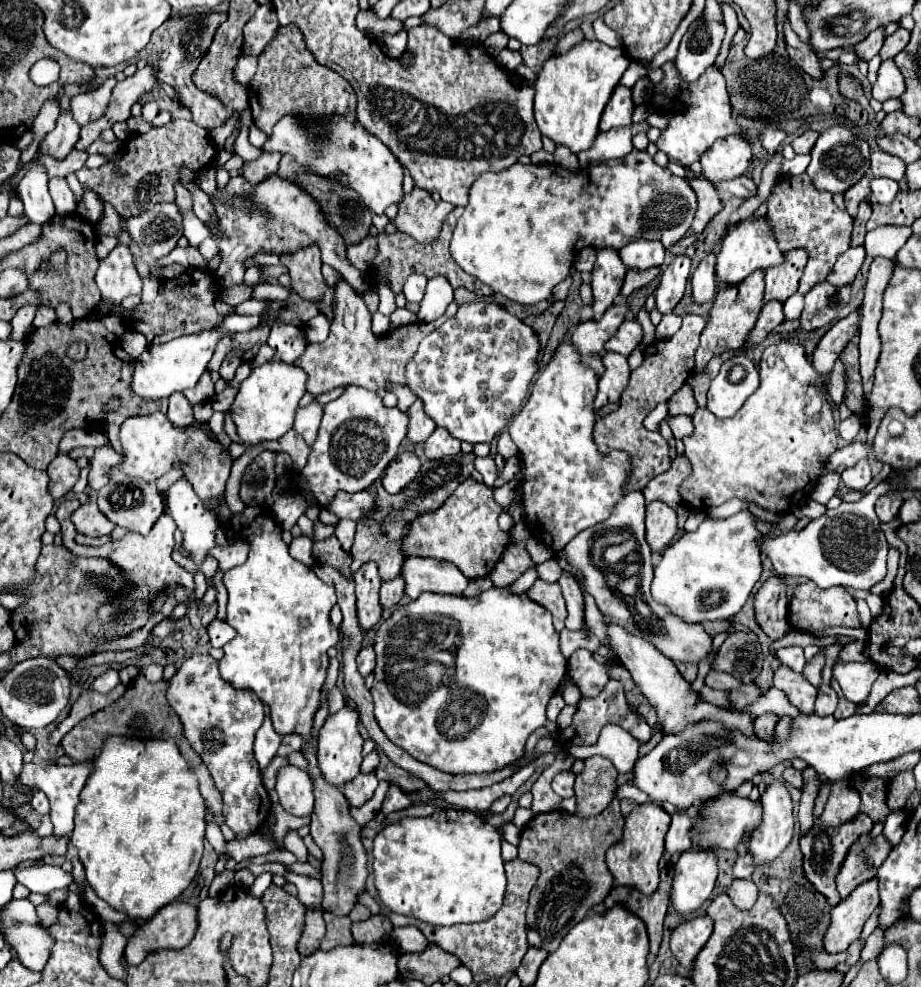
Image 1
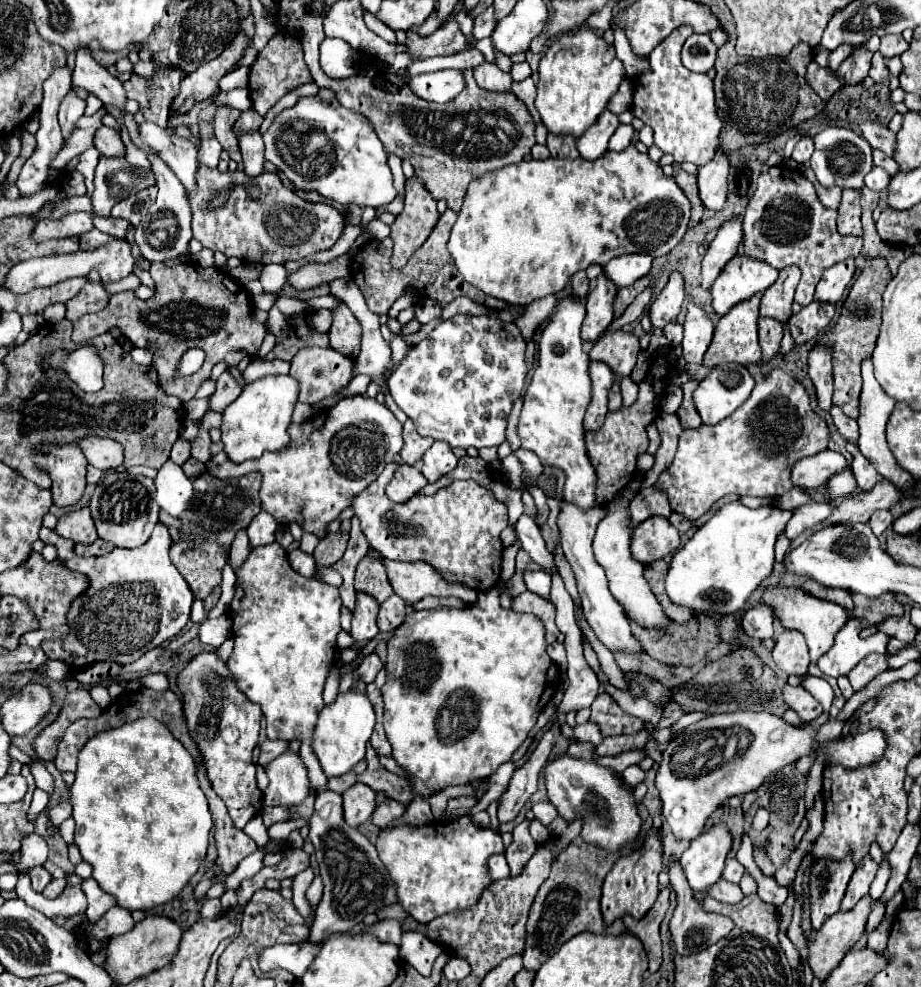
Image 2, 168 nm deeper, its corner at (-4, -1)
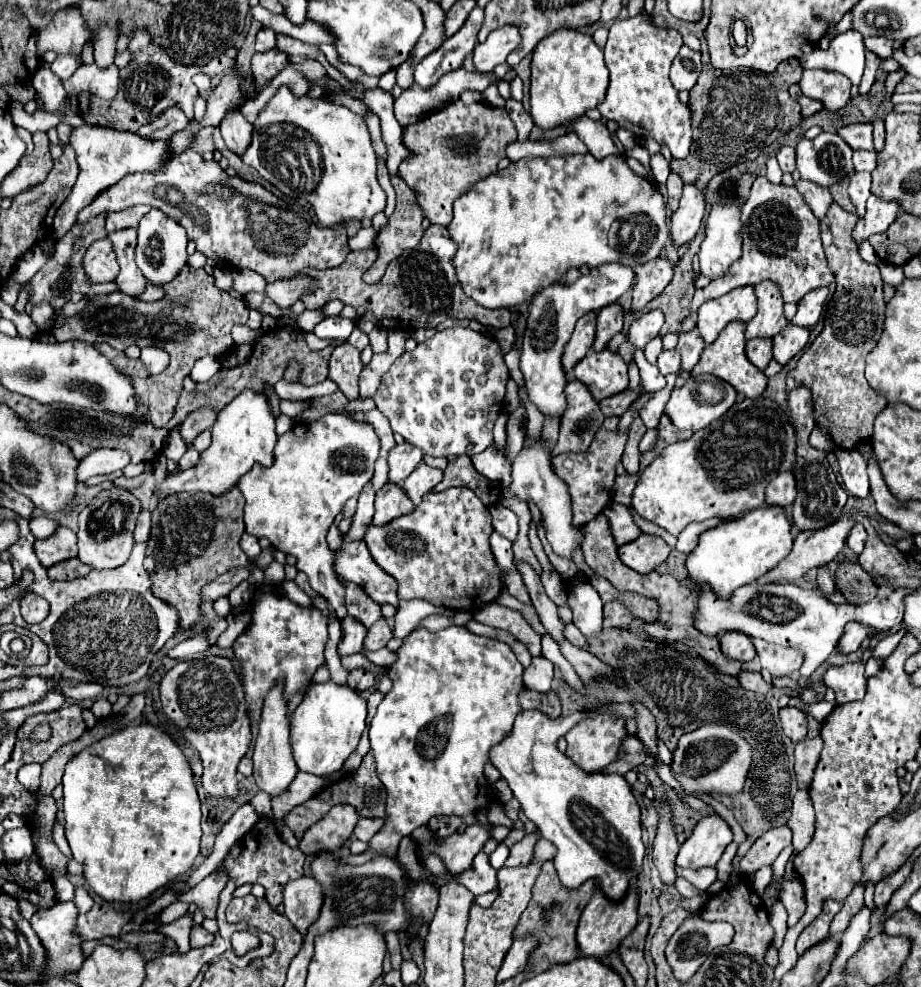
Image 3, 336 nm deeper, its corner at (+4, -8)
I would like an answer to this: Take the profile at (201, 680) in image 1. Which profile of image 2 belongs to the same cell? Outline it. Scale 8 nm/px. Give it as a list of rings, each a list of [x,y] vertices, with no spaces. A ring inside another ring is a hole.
[[[215,653],[197,655],[179,673],[177,685],[183,693],[183,711],[191,739],[199,745],[205,759],[207,777],[217,795],[225,801],[233,825],[243,829],[263,809],[263,793],[257,787],[255,765],[251,763],[251,751],[257,745],[263,719],[261,707],[243,699],[243,693],[233,687],[227,665]]]

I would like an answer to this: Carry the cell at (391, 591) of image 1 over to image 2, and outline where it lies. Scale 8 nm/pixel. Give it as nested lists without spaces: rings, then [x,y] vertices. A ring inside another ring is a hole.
[[[393,593],[385,603],[381,603],[379,619],[377,619],[379,629],[381,631],[393,631],[397,625],[401,625],[401,621],[405,619],[405,613],[407,613],[405,601]]]

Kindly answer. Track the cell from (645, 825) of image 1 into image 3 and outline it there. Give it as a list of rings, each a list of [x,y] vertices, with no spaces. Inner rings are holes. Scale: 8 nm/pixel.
[[[595,892],[589,900],[589,904],[585,906],[581,918],[579,918],[579,926],[575,932],[577,938],[577,948],[579,948],[579,956],[593,956],[597,960],[605,960],[611,952],[615,952],[621,944],[621,940],[637,926],[639,916],[637,916],[637,892],[629,892],[629,896],[625,900],[621,900],[621,904],[609,904],[609,900],[605,900],[605,896],[601,896],[601,892]]]

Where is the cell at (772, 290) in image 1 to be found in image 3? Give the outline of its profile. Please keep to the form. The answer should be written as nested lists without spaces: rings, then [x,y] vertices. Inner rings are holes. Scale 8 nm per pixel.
[[[767,280],[767,282],[755,284],[755,296],[757,296],[757,314],[747,324],[745,338],[747,340],[773,338],[787,326],[787,320],[783,316],[781,292],[777,292],[777,288],[773,288],[773,284],[769,284]]]

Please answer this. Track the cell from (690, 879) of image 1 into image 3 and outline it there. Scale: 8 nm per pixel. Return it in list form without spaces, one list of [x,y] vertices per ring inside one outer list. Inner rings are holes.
[[[719,814],[703,816],[693,828],[693,834],[681,844],[681,850],[677,854],[677,866],[683,868],[715,866],[731,840],[733,832],[727,820],[723,820]]]

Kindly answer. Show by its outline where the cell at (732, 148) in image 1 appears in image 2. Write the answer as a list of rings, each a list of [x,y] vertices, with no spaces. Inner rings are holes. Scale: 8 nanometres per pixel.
[[[717,151],[713,161],[699,167],[699,193],[707,209],[719,211],[727,199],[727,175],[729,175],[729,153]]]

